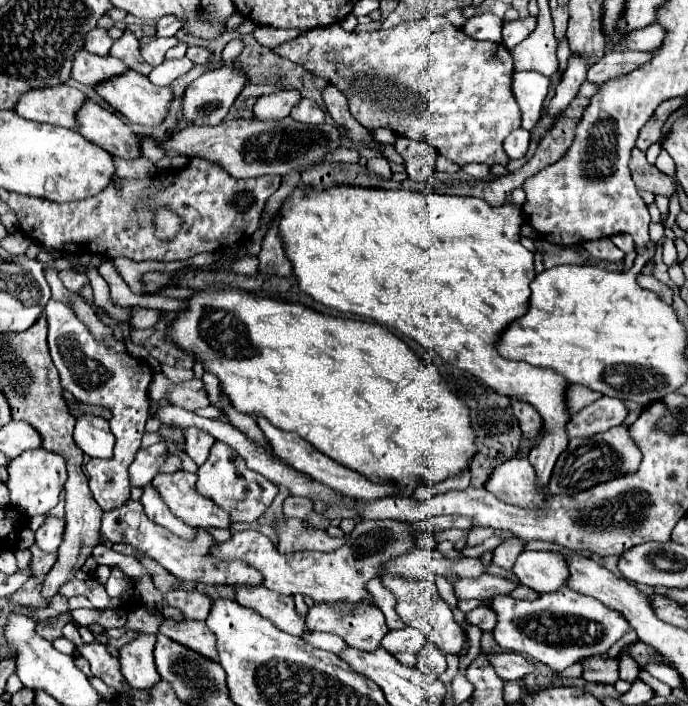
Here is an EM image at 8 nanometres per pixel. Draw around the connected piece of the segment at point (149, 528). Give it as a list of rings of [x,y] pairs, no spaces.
[[[128,499],[124,505],[110,509],[102,515],[102,529],[100,533],[110,539],[112,543],[128,543],[132,547],[136,547],[138,551],[150,555],[152,559],[156,559],[166,571],[170,571],[174,577],[178,579],[198,579],[202,583],[218,583],[218,585],[236,585],[236,583],[244,583],[244,585],[258,585],[262,583],[262,575],[258,575],[258,571],[254,571],[250,565],[242,563],[242,561],[230,561],[230,563],[216,563],[214,559],[208,557],[208,549],[214,543],[214,539],[204,531],[204,529],[196,529],[196,541],[188,543],[178,539],[174,533],[166,531],[160,525],[154,525],[146,513],[140,501],[132,501]]]

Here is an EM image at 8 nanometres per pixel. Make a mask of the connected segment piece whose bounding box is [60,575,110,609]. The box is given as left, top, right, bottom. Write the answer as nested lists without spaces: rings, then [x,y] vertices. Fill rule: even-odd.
[[[89,575],[84,581],[72,579],[70,583],[64,583],[60,595],[64,595],[64,597],[82,595],[82,597],[86,597],[96,609],[106,609],[106,607],[110,605],[110,597],[108,597],[105,588],[102,587],[94,577],[89,577]]]

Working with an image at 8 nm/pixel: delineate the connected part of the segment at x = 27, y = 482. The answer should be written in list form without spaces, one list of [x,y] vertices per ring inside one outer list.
[[[44,447],[28,449],[10,461],[8,473],[10,473],[10,479],[8,479],[6,487],[10,489],[12,505],[28,517],[46,515],[52,507],[56,507],[58,495],[66,483],[66,461],[62,455],[48,451]]]

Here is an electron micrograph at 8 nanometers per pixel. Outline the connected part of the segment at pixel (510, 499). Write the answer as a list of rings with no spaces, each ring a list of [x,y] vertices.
[[[514,457],[496,465],[484,487],[498,499],[518,507],[542,507],[544,491],[536,491],[534,467],[526,457]]]

